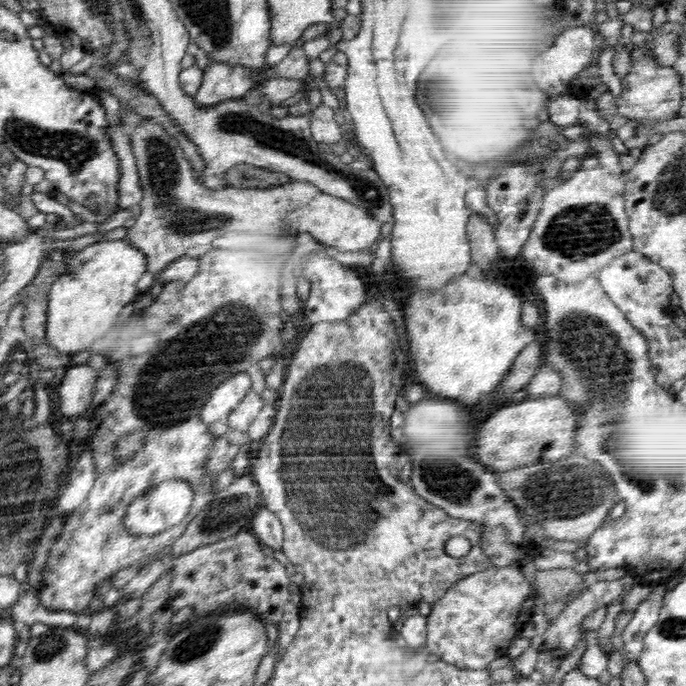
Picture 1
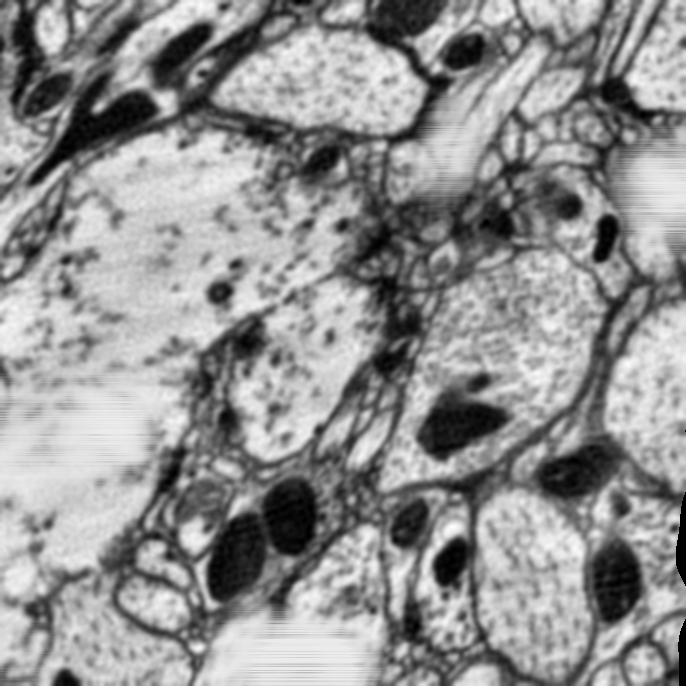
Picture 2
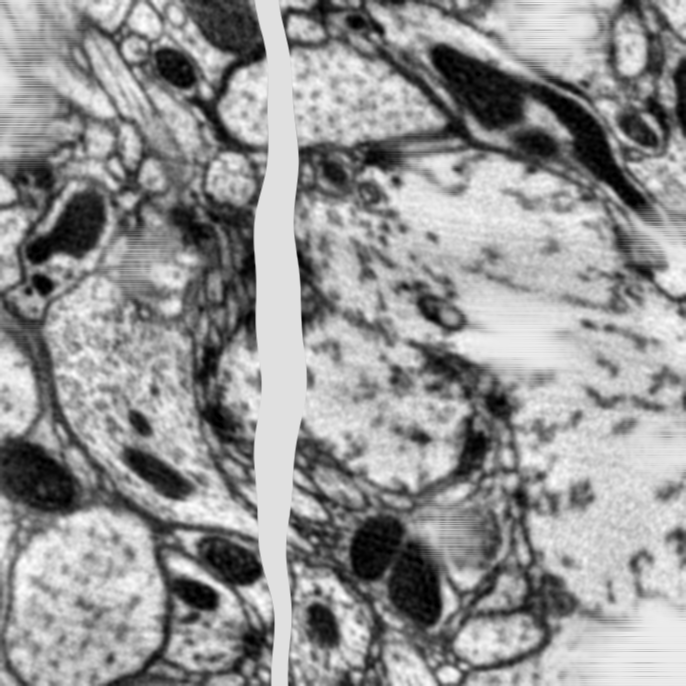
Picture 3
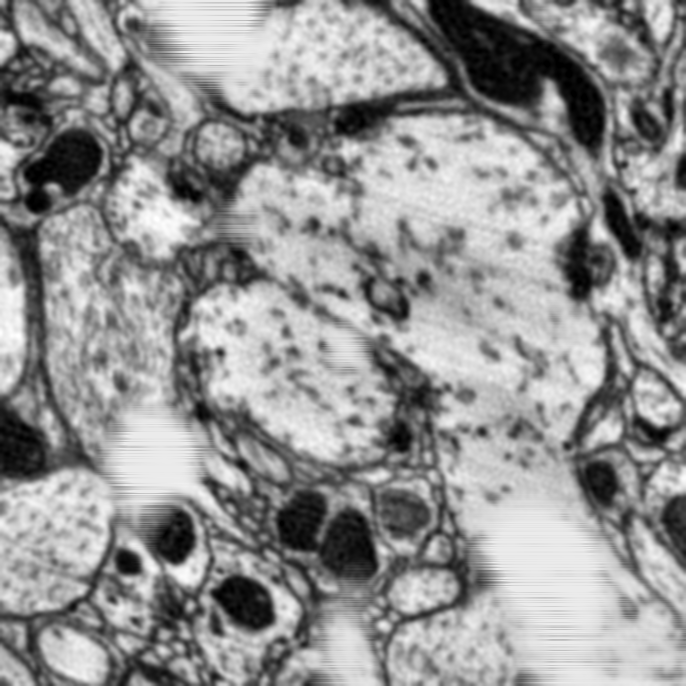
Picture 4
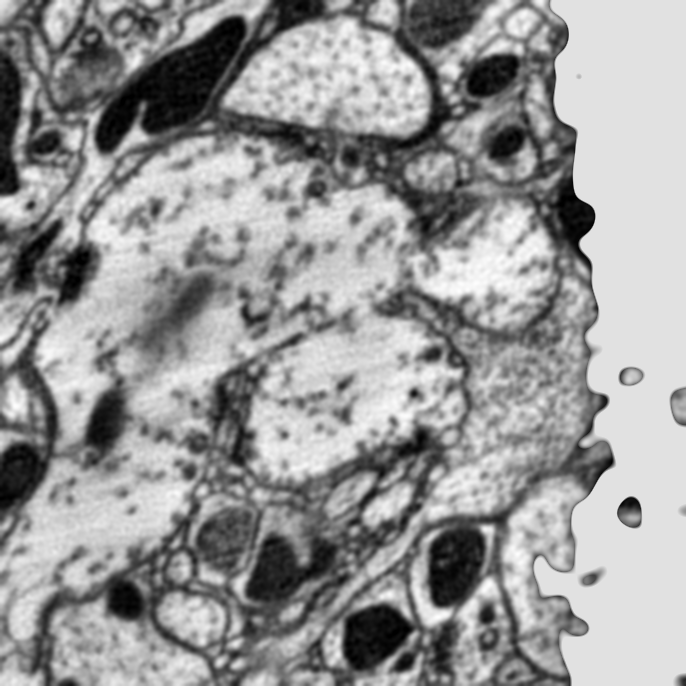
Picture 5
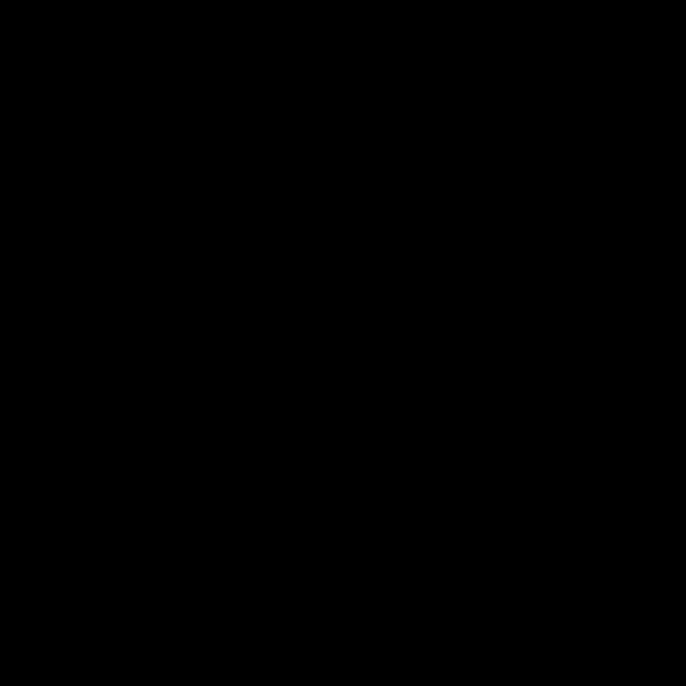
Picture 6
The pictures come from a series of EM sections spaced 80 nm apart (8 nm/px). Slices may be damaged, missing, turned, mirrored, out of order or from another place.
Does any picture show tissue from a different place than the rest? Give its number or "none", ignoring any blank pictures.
1

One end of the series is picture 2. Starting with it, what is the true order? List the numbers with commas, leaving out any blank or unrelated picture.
2, 3, 4, 5

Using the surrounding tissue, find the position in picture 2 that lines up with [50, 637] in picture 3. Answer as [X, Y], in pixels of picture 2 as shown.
[552, 611]

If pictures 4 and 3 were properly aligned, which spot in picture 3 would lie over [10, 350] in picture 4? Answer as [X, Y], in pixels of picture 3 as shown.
[27, 399]

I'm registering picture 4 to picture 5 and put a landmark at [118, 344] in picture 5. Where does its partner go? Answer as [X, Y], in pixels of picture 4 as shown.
[527, 347]

